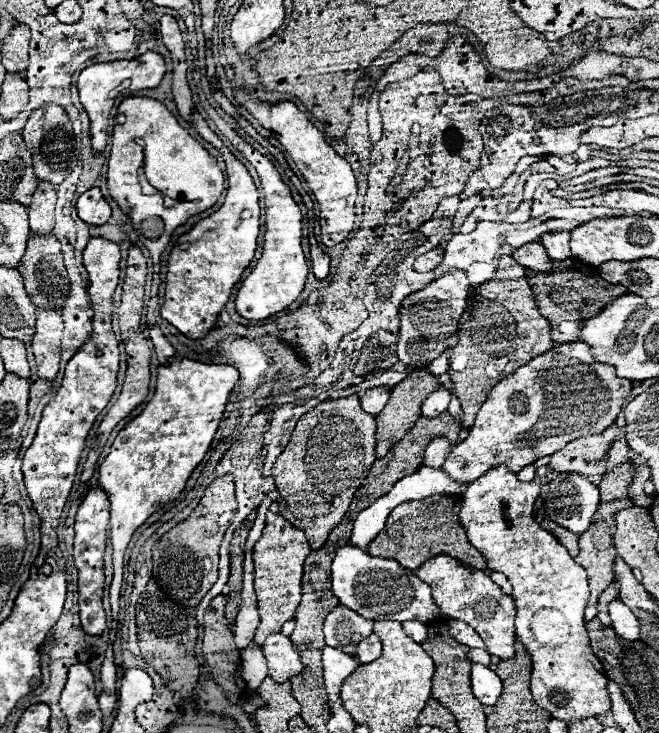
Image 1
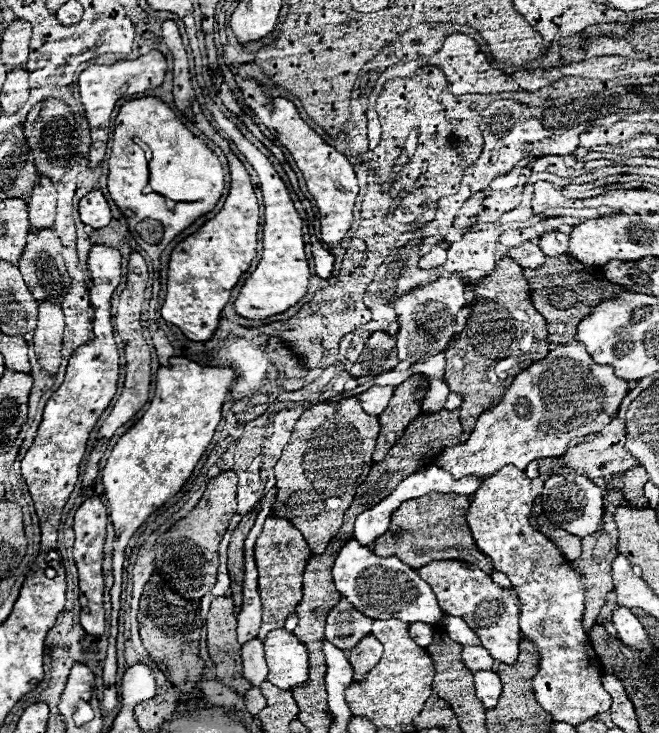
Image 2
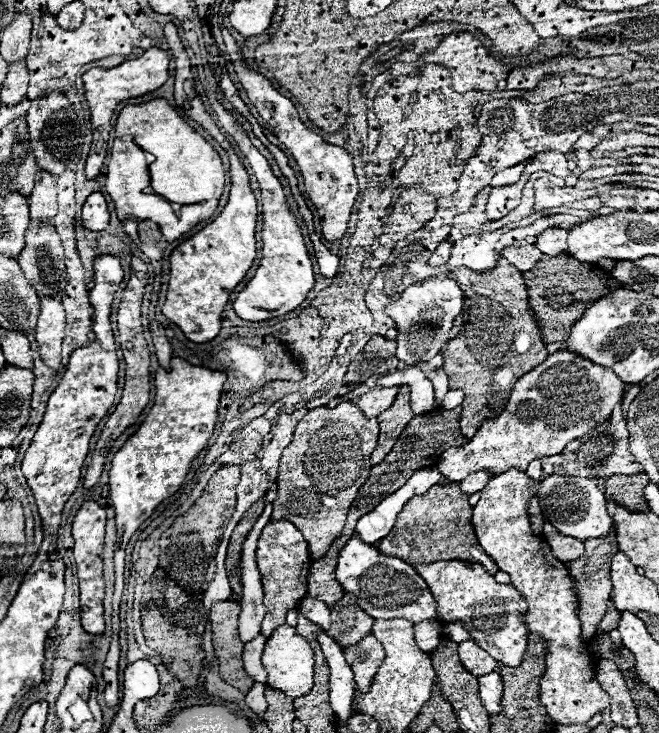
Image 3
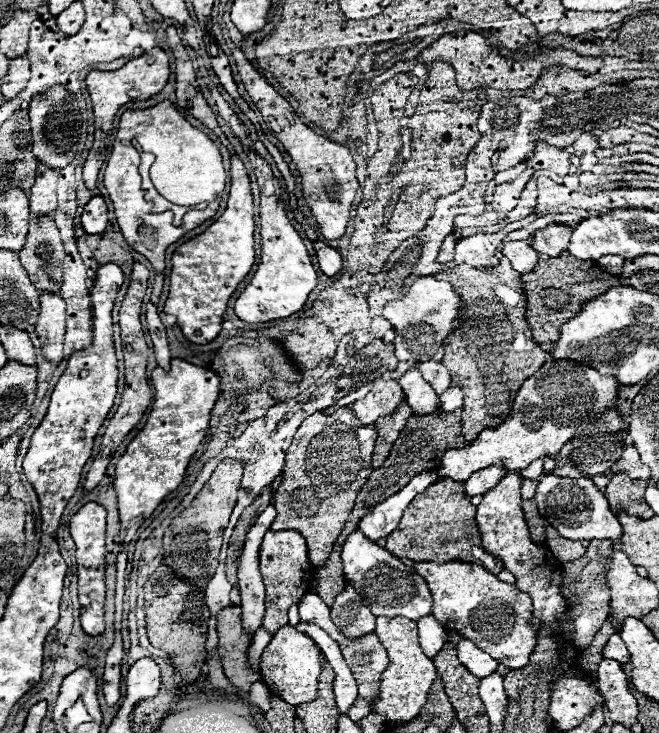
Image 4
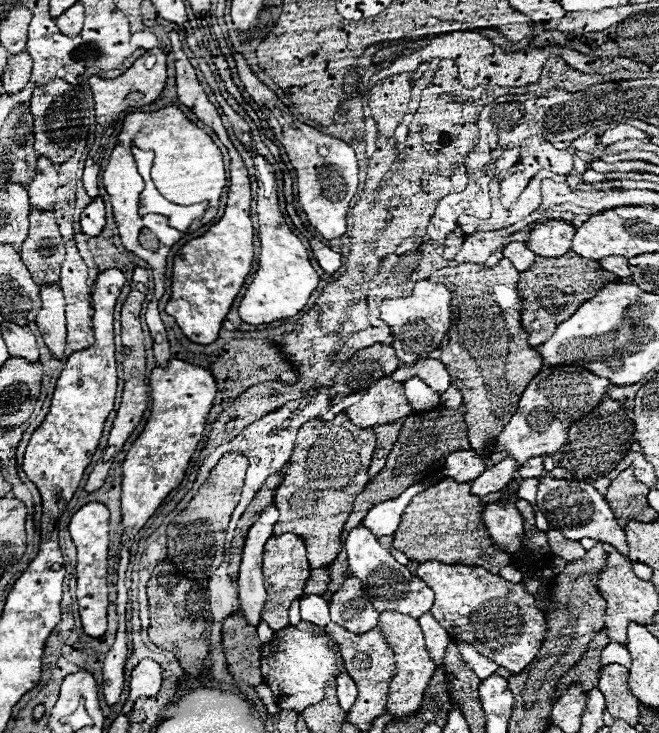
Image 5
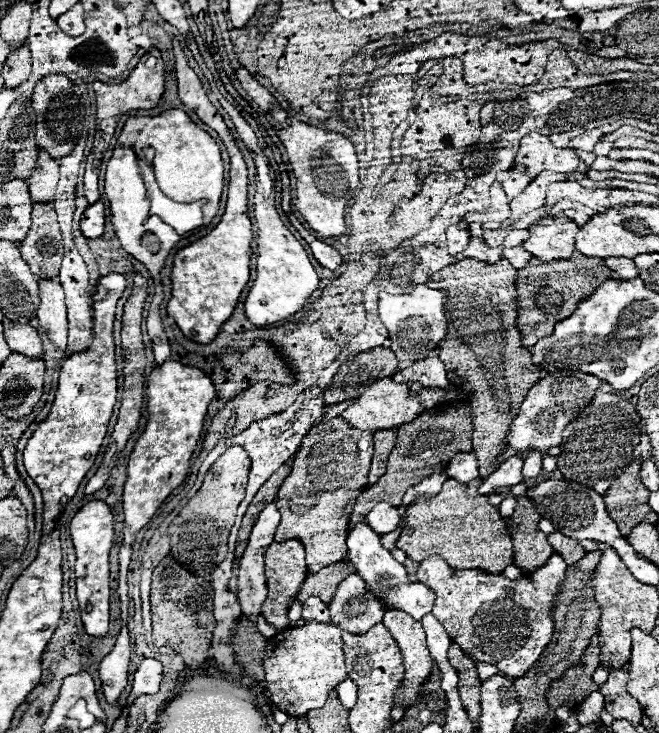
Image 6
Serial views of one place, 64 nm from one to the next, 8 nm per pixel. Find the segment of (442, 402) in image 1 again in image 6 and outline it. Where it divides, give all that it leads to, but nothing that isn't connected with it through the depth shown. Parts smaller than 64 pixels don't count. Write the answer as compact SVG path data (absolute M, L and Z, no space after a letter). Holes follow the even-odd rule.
M438 356L416 360L412 366L398 370L392 378L396 382L406 382L406 384L420 382L426 388L434 388L434 386L438 386L438 388L450 388L444 364L442 364L442 360Z

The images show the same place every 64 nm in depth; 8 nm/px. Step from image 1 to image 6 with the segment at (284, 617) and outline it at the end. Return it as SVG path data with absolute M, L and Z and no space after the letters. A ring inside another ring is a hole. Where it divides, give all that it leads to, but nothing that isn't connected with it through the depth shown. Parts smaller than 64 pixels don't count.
M284 540L272 542L266 550L266 584L268 584L268 598L262 604L262 616L274 628L284 628L288 624L288 604L298 596L304 580L308 576L308 568L304 562L304 546L298 540Z

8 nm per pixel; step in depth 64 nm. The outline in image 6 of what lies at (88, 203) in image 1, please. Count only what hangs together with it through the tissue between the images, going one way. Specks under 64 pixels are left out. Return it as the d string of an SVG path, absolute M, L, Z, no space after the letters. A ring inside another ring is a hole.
M98 200L86 208L80 220L80 230L86 238L98 238L104 232L104 202Z

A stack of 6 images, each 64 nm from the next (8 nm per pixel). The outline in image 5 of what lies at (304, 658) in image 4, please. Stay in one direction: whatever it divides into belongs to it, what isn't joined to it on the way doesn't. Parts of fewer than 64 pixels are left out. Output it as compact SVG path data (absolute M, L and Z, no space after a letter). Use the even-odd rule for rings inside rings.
M286 626L274 634L274 638L262 648L260 660L264 684L270 686L276 704L286 710L302 712L304 708L318 704L324 698L324 686L328 678L338 676L336 656L330 652L330 644L326 638L302 632L294 626Z

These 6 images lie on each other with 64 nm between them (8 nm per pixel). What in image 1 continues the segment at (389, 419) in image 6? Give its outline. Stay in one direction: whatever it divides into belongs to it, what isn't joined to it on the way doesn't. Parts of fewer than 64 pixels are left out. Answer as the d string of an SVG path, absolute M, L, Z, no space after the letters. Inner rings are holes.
M380 386L380 388L366 390L366 392L360 396L360 402L362 402L362 408L364 408L368 414L376 416L376 414L382 412L382 408L386 406L388 396L390 396L390 388Z

